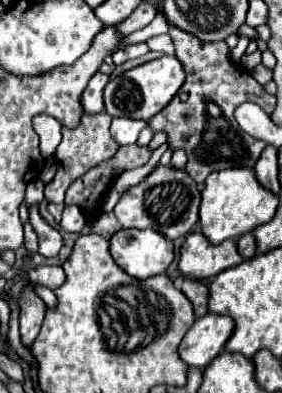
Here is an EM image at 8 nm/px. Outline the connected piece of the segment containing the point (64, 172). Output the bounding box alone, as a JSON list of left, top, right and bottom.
[44,111,118,203]

